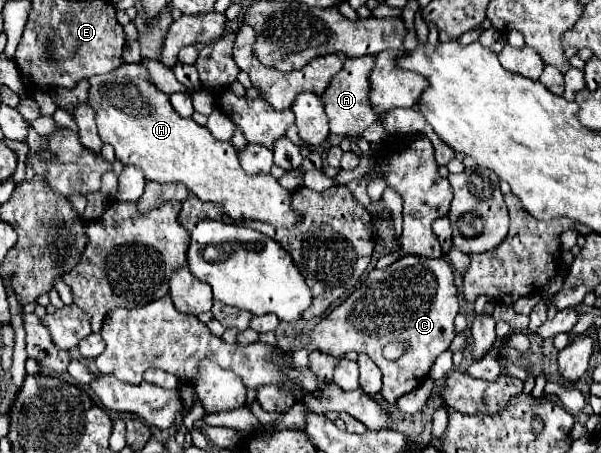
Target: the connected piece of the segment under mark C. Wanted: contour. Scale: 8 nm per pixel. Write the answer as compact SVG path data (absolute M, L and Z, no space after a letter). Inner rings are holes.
M403 255L387 269L369 271L363 285L317 323L309 333L309 345L335 359L349 351L367 353L383 373L383 401L395 405L403 393L413 391L429 375L433 361L449 349L455 337L453 321L457 313L459 295L449 263L443 257ZM393 341L403 341L407 347L401 359L389 361L381 351Z

